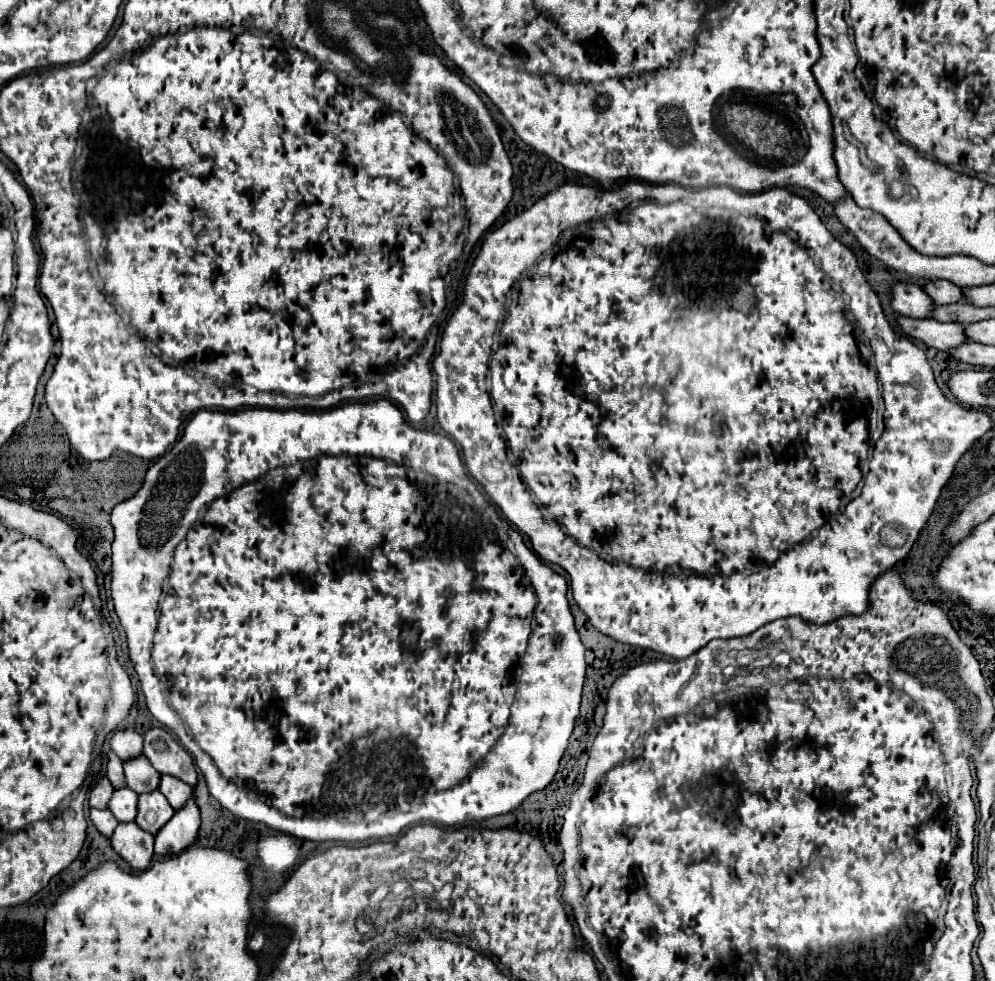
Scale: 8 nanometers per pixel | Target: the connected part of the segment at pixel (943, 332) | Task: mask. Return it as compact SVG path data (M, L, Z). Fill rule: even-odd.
M898 316L898 324L910 338L922 340L926 346L932 346L936 350L952 350L952 348L958 348L960 344L968 342L968 338L964 336L962 324L938 322L934 318L914 320L914 318L906 318L906 316Z

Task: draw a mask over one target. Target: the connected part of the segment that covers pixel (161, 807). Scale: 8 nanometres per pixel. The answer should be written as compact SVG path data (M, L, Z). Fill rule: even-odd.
M156 790L150 794L142 794L138 798L138 816L136 816L136 824L150 832L156 834L162 824L166 824L170 818L174 816L172 806L168 804L168 800Z

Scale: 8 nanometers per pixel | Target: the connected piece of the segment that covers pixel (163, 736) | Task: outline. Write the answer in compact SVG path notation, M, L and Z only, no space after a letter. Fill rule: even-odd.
M150 728L144 734L144 756L160 774L170 774L190 786L196 786L192 756L164 728Z

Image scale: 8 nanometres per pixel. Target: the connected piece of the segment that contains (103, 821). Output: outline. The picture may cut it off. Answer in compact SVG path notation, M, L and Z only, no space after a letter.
M92 808L92 810L90 810L90 820L92 820L94 826L98 828L98 832L104 834L106 838L110 838L112 832L114 832L114 828L118 826L118 820L116 820L116 818L112 816L112 812L108 812L108 810L96 810L96 808Z

